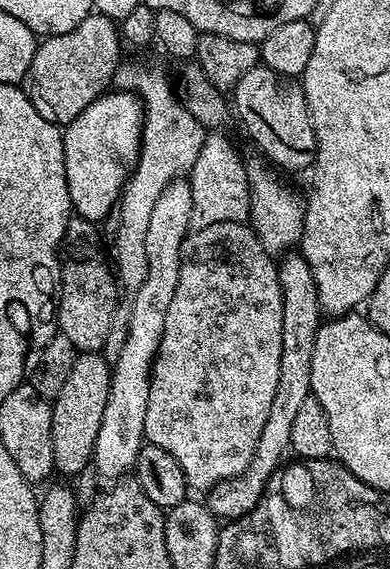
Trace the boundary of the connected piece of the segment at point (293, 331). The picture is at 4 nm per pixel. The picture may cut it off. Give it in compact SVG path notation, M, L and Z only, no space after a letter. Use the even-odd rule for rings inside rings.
M293 252L289 258L279 259L280 287L282 288L282 361L278 367L278 389L274 391L274 404L270 404L270 416L266 416L266 428L256 445L250 464L236 478L220 482L206 494L206 505L217 519L236 520L248 514L260 502L268 481L281 469L284 453L290 450L290 428L294 425L302 400L310 396L310 364L314 360L314 340L322 321L318 304L318 288L314 284L314 272L303 254Z

